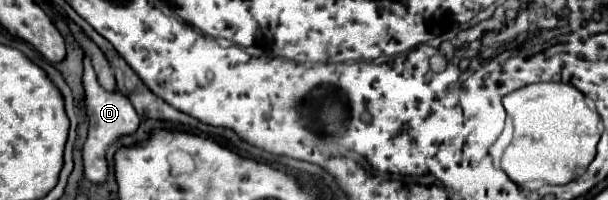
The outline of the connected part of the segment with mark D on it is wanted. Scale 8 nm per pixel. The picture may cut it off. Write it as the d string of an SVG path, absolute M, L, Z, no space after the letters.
M85 59L85 73L83 73L83 85L85 85L85 103L87 103L87 115L89 115L89 135L87 141L83 145L83 163L85 163L85 177L91 183L105 183L107 175L109 175L109 165L107 165L107 147L109 143L115 143L117 139L121 139L123 135L131 135L137 131L139 127L139 115L135 113L135 109L131 107L131 103L127 101L127 97L123 97L119 91L105 91L99 83L97 83L97 75L89 63L89 59Z

